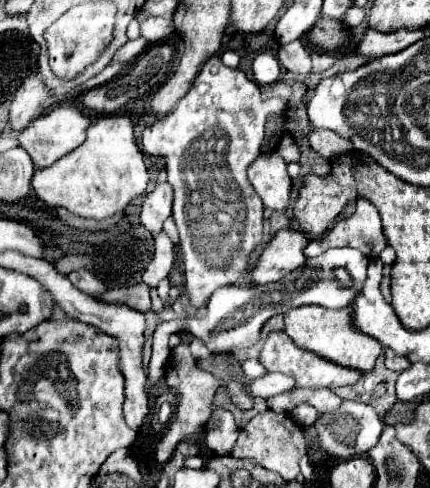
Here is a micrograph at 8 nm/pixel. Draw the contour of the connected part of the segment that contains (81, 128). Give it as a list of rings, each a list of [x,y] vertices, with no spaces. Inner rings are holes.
[[[56,106],[52,112],[40,116],[36,122],[32,122],[32,126],[20,132],[18,140],[20,140],[20,146],[30,154],[36,168],[48,168],[84,142],[86,130],[90,124],[92,120],[84,112],[80,112],[76,106]]]

